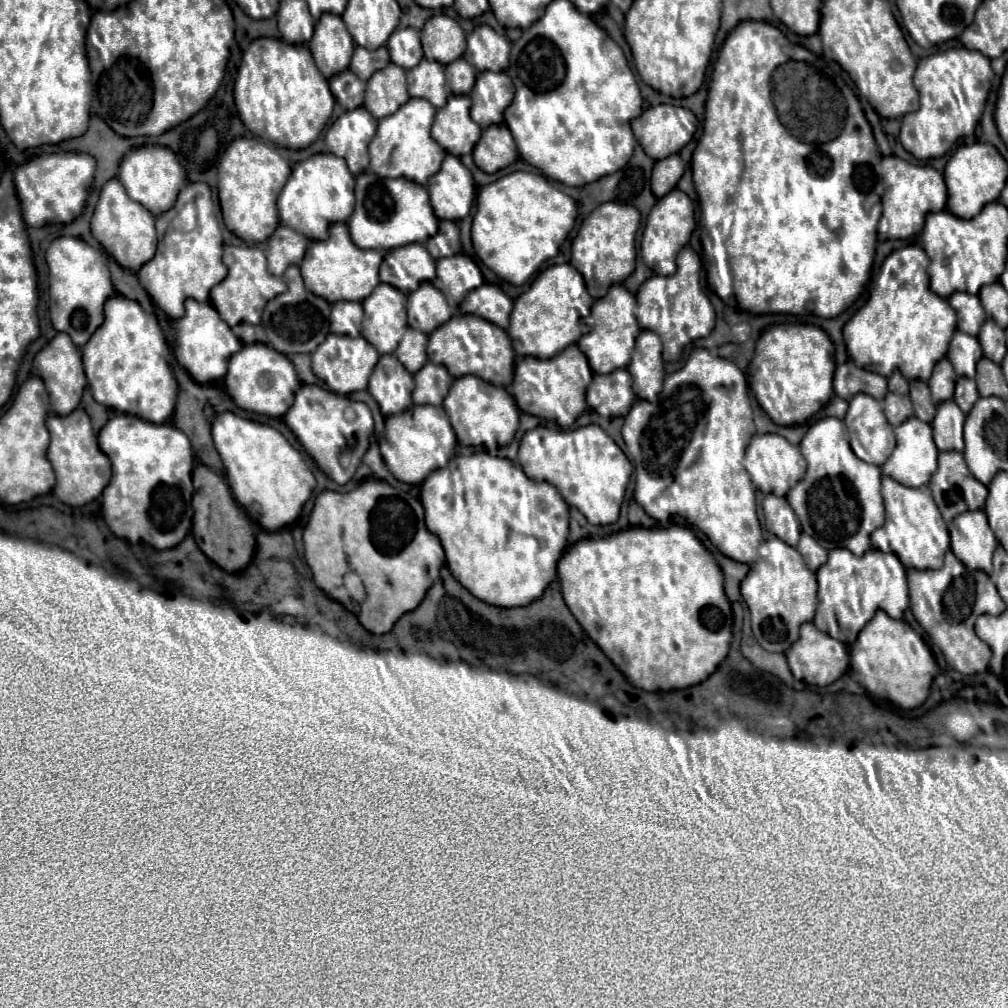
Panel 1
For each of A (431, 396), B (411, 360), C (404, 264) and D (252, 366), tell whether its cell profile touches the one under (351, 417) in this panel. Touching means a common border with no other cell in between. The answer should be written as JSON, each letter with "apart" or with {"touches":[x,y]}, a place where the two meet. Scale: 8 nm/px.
{"A":"apart","B":"apart","C":"apart","D":{"touches":[293,401]}}

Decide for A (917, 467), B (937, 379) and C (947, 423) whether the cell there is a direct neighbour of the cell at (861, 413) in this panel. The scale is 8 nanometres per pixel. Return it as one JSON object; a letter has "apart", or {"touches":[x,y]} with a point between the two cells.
{"A":{"touches":[892,447]},"B":"apart","C":"apart"}

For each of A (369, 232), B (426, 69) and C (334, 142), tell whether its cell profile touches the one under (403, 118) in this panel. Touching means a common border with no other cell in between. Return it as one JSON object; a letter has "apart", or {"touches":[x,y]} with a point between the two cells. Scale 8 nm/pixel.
{"A":{"touches":[396,177]},"B":{"touches":[427,101]},"C":{"touches":[369,144]}}

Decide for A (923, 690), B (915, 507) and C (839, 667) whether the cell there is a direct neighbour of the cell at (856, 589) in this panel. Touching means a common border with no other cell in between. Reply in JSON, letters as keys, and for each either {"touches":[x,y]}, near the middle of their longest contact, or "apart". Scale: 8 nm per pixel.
{"A":{"touches":[873,617]},"B":{"touches":[891,553]},"C":{"touches":[829,635]}}

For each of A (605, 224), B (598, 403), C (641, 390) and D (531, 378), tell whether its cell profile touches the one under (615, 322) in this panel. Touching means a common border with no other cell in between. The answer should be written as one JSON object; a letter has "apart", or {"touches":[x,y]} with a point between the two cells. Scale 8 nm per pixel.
{"A":{"touches":[607,290]},"B":{"touches":[611,372]},"C":{"touches":[634,348]},"D":{"touches":[585,357]}}

